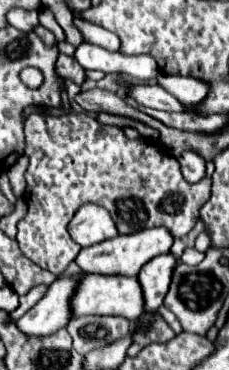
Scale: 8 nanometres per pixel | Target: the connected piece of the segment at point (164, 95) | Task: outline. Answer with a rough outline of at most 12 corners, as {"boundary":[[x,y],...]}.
{"boundary":[[130,84],[128,96],[140,106],[184,112],[158,84]]}

